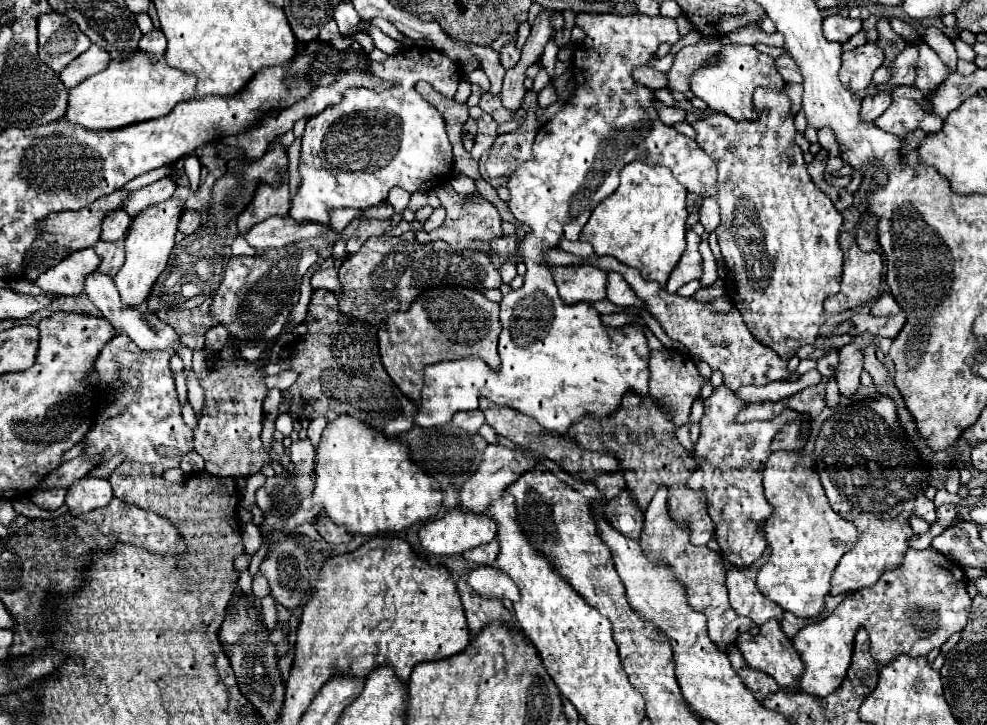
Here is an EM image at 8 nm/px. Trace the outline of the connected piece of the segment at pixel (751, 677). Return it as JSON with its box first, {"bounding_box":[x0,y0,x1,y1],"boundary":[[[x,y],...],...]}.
{"bounding_box":[739,665,781,701],"boundary":[[[749,665],[741,667],[739,675],[741,675],[743,683],[745,683],[745,685],[749,685],[749,689],[755,693],[755,697],[757,697],[759,701],[761,701],[761,699],[765,699],[765,695],[775,693],[775,691],[779,691],[779,689],[781,689],[773,677],[763,675],[761,671],[753,671],[753,669],[749,669]]]}

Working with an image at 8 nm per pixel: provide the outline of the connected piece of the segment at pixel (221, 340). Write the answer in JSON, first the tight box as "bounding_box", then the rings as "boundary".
{"bounding_box":[205,325,229,351],"boundary":[[[215,325],[205,333],[205,347],[213,351],[221,351],[229,341],[229,335],[223,325]]]}

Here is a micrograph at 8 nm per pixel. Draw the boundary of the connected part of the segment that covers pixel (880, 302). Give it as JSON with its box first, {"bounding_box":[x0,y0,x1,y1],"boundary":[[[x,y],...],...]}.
{"bounding_box":[871,293,901,317],"boundary":[[[891,293],[879,295],[879,297],[875,299],[875,303],[871,305],[871,315],[883,315],[883,317],[887,317],[887,315],[897,315],[899,311],[901,311],[901,309],[899,309],[899,305],[895,303],[895,299],[893,299]]]}

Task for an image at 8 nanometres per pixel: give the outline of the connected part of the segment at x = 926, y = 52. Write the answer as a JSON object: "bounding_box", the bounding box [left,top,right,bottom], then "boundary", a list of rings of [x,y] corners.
{"bounding_box":[915,43,951,95],"boundary":[[[925,43],[919,45],[921,49],[919,49],[915,85],[927,95],[929,91],[935,91],[935,87],[941,85],[951,75],[951,71],[945,67],[945,63],[941,63],[941,59],[935,55],[933,49],[929,49]]]}

